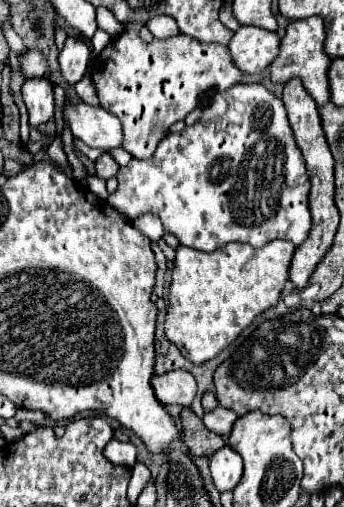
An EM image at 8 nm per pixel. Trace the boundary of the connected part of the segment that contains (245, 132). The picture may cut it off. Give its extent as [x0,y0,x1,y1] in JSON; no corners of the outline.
[107,83,313,251]

